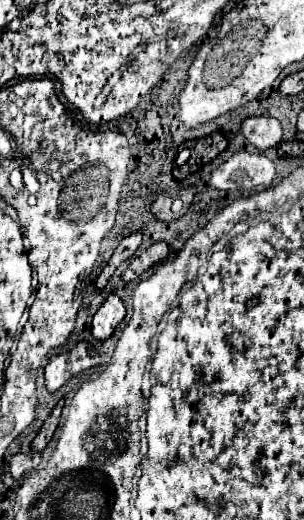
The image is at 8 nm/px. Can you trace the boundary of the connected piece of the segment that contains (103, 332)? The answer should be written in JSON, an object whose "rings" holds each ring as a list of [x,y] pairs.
{"rings":[[[111,294],[93,316],[93,324],[91,324],[93,336],[97,340],[107,340],[115,332],[115,328],[121,324],[123,318],[125,318],[123,300],[117,294]]]}

